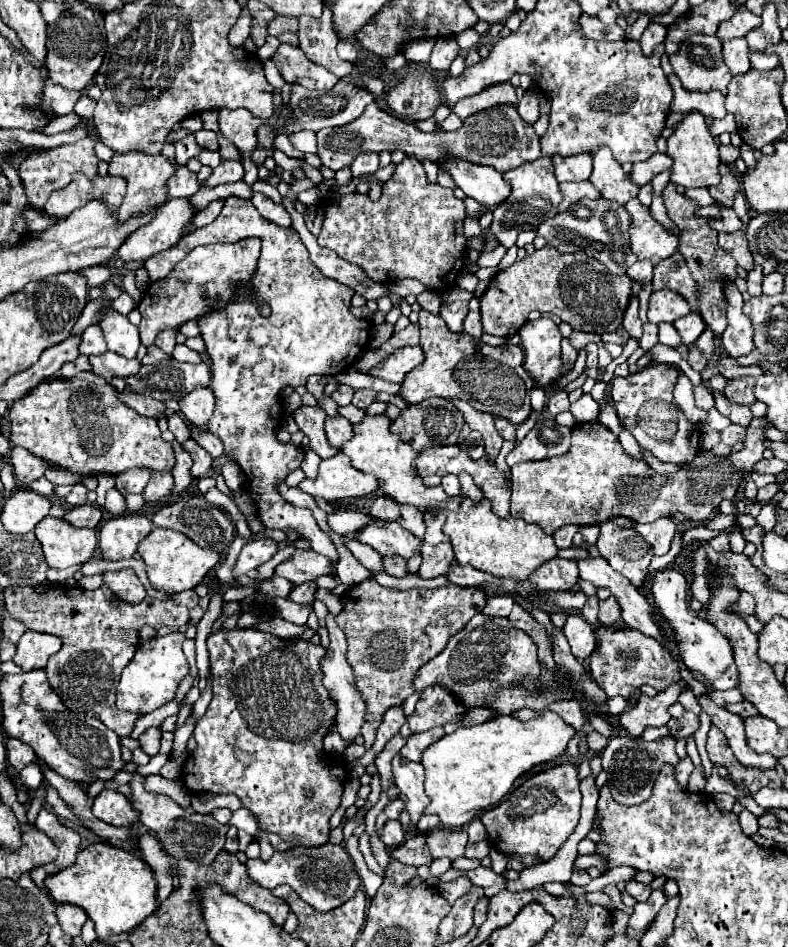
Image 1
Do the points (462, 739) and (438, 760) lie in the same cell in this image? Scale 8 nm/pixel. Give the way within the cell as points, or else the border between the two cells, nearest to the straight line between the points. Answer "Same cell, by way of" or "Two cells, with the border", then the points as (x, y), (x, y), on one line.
Same cell, by way of (452, 753)

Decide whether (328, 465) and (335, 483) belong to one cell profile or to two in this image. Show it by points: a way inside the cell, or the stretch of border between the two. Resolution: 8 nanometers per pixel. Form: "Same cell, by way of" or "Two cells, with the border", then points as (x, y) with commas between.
Same cell, by way of (326, 474)

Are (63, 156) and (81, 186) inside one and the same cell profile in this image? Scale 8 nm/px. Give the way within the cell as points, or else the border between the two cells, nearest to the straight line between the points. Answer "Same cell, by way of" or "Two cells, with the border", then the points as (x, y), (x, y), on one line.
Two cells, with the border (43, 209), (49, 196), (55, 190), (67, 187), (71, 183), (75, 172), (81, 171), (88, 177), (95, 177), (98, 174)

